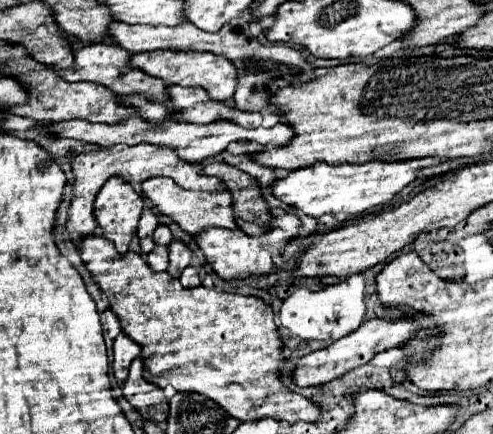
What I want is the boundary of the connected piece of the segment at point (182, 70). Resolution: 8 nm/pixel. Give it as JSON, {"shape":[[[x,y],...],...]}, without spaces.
{"shape":[[[140,52],[130,56],[130,64],[132,68],[164,80],[168,86],[202,86],[208,90],[210,98],[218,102],[230,102],[238,86],[238,70],[234,68],[234,64],[230,64],[230,60],[226,60],[224,56],[212,56],[212,52]]]}

